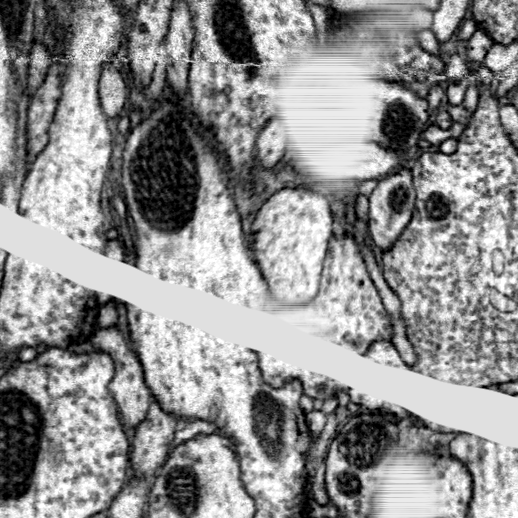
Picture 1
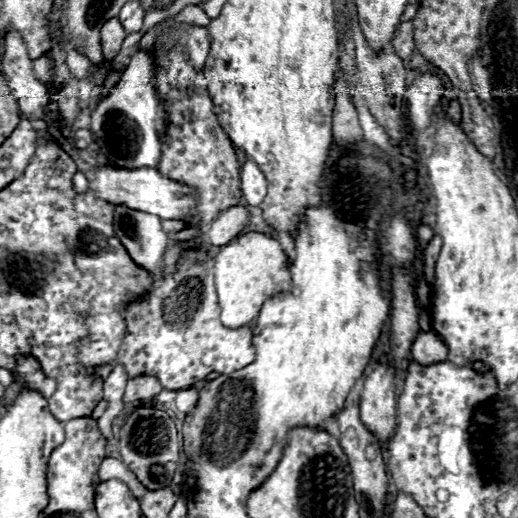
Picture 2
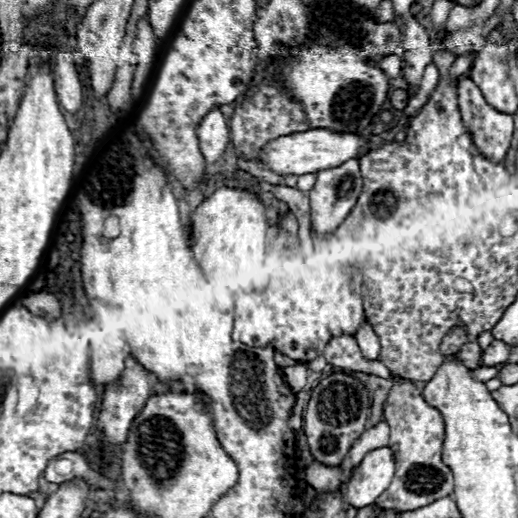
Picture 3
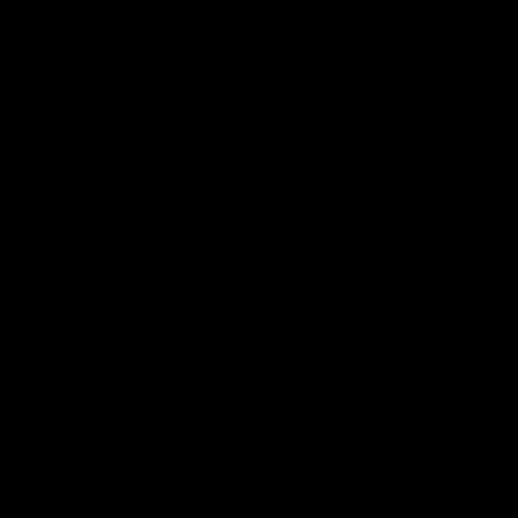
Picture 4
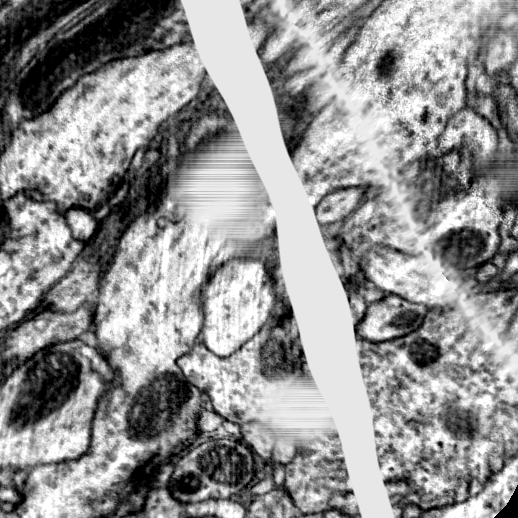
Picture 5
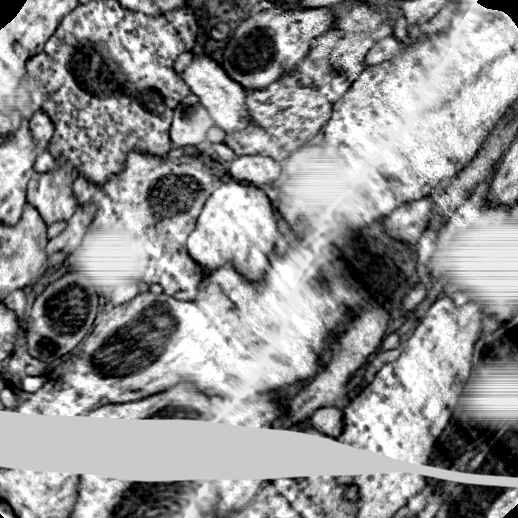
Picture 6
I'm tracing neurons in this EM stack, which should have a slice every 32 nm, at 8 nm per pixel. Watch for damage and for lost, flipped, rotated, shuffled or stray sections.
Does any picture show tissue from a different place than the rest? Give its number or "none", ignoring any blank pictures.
none

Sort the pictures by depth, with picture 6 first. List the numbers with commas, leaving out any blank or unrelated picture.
6, 2, 5, 3, 1

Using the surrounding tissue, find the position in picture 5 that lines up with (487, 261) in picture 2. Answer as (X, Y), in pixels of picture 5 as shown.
(93, 126)

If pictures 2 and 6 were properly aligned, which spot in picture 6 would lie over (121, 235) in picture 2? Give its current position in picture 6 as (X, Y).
(177, 113)

